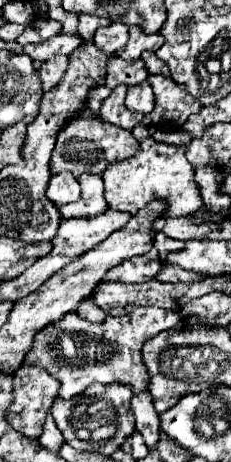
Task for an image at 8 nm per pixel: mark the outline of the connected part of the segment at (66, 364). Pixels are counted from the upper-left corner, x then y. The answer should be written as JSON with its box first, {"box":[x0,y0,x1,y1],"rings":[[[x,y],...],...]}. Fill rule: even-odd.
{"box":[23,306,181,398],"rings":[[[139,306],[125,316],[105,316],[103,322],[79,320],[75,322],[75,328],[59,328],[57,320],[35,334],[33,346],[27,352],[23,366],[41,366],[55,380],[59,380],[61,398],[73,398],[95,382],[127,384],[133,388],[133,394],[137,394],[147,390],[147,368],[141,360],[141,348],[145,340],[159,334],[161,330],[173,328],[179,320],[181,316],[177,312],[157,306]]]}

